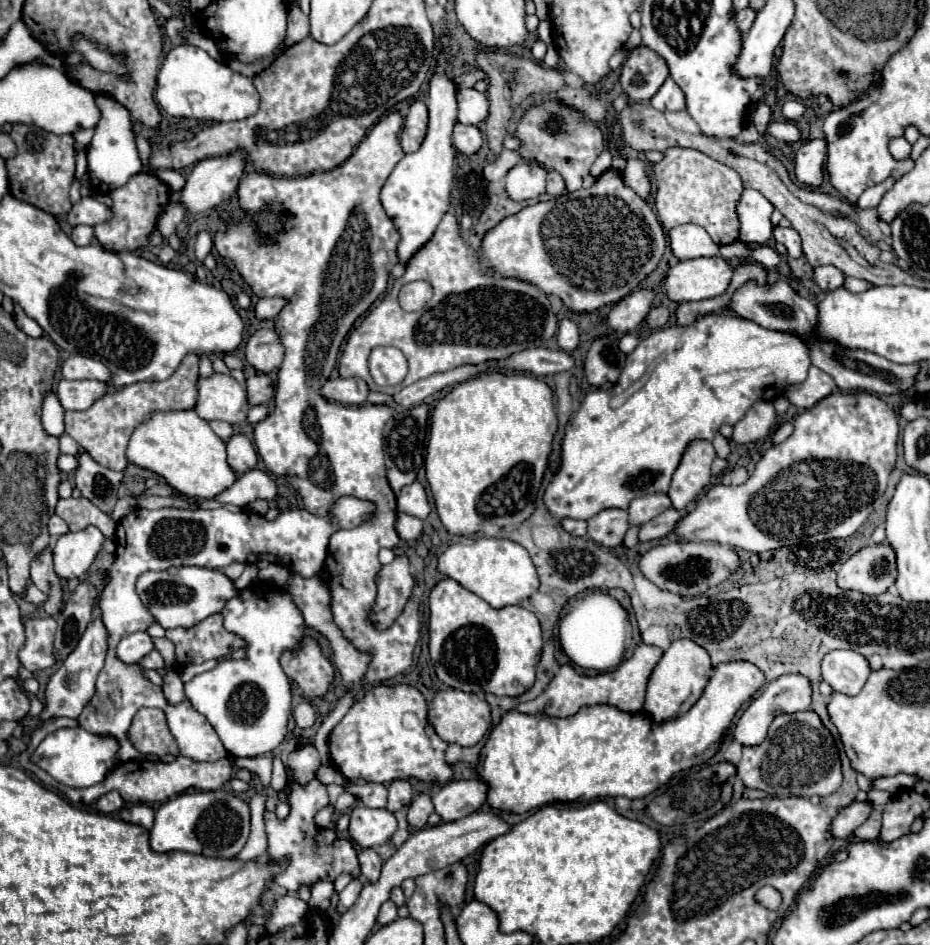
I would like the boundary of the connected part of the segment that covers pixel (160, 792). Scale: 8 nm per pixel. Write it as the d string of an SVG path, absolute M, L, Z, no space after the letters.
M51 719L51 721L45 721L43 725L39 725L33 733L31 733L31 739L29 739L29 745L27 749L19 755L19 763L31 771L39 781L43 781L45 785L61 791L63 795L67 795L75 805L89 805L93 801L97 801L101 795L109 793L109 791L119 791L121 797L127 801L127 803L165 803L167 799L171 799L173 795L179 795L187 789L201 789L201 791L215 791L219 787L223 787L229 779L231 779L231 773L233 773L233 765L231 765L231 759L225 757L225 759L219 759L219 761L213 761L213 763L195 763L187 757L179 757L179 753L175 751L175 761L171 763L161 763L161 761L151 761L151 759L135 759L135 761L127 761L127 763L119 763L117 769L113 769L101 783L93 785L93 787L85 787L85 789L75 789L75 787L67 787L59 781L55 781L51 775L47 775L43 769L39 769L37 765L31 763L31 753L35 751L35 743L39 743L47 733L53 733L57 729L63 729L63 727L75 727L77 721L75 719Z

